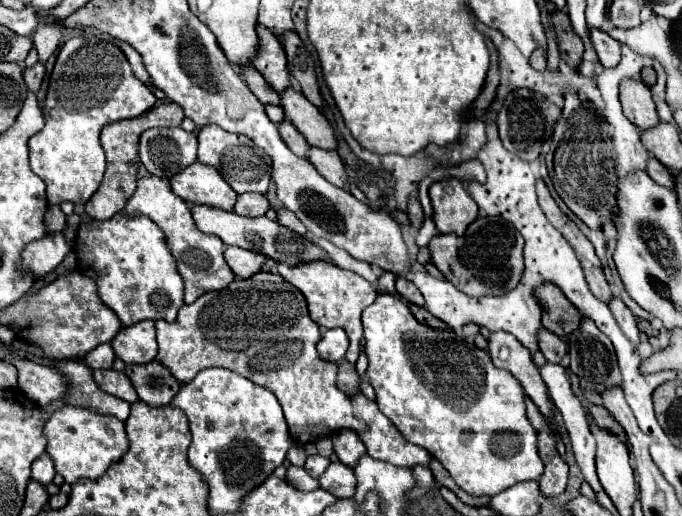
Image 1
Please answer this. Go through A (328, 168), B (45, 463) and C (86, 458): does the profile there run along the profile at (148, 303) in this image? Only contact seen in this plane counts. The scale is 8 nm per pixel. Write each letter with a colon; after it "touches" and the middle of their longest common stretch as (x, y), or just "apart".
A: apart
B: apart
C: apart

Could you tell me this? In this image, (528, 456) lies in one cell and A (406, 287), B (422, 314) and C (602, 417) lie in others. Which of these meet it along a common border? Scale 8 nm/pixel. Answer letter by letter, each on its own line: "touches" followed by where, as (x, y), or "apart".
A: touches (404, 299)
B: touches (424, 323)
C: apart

